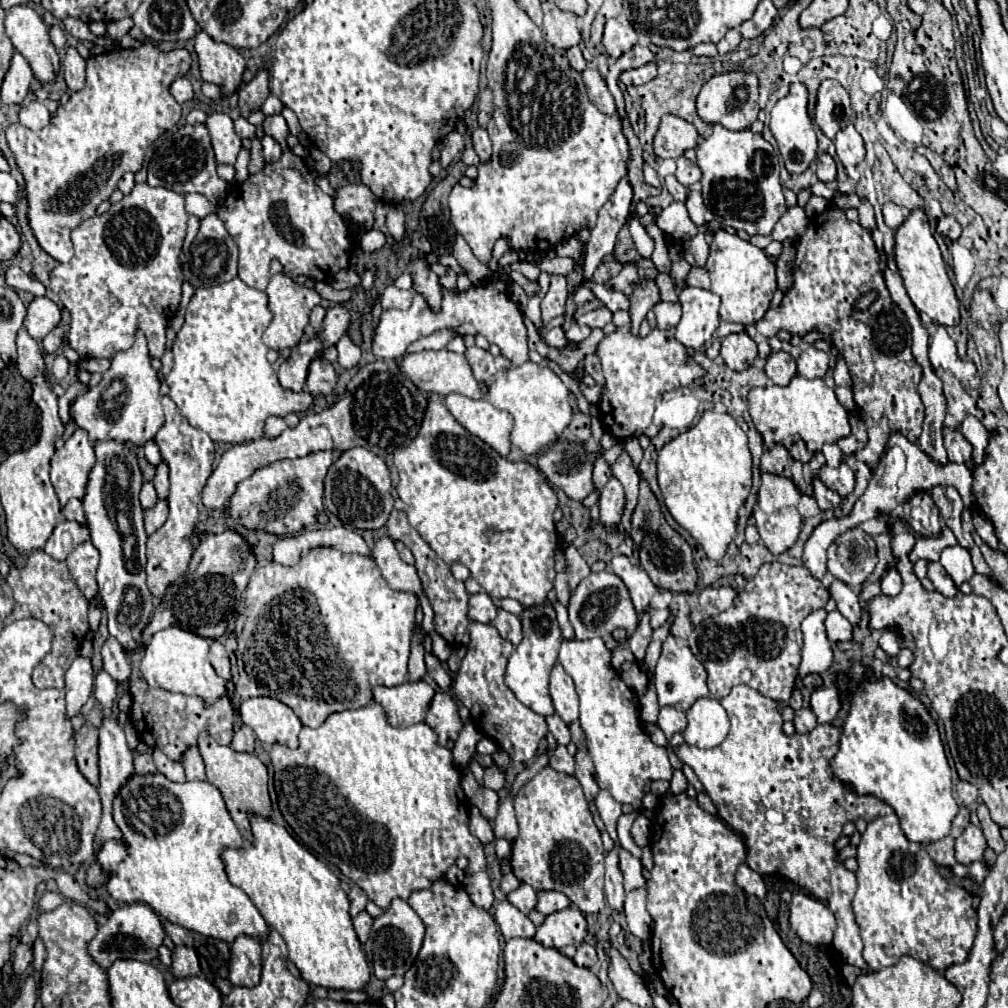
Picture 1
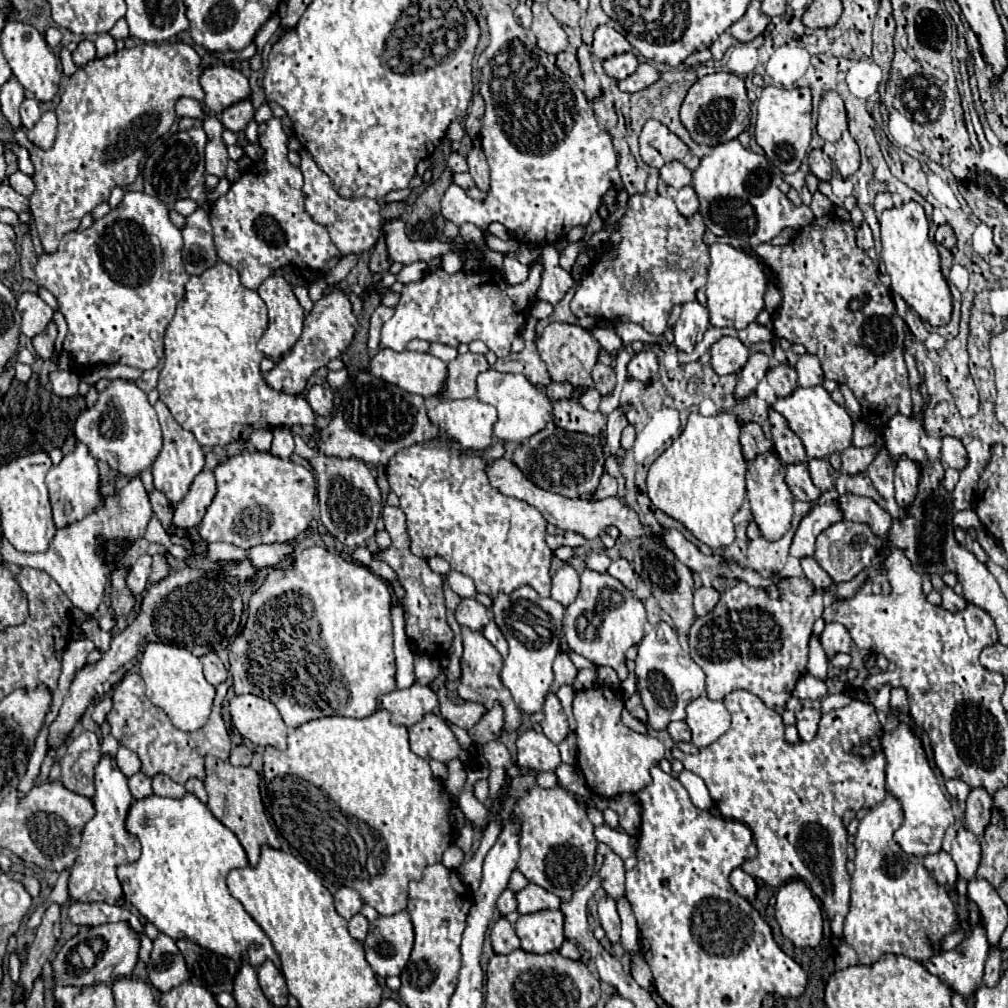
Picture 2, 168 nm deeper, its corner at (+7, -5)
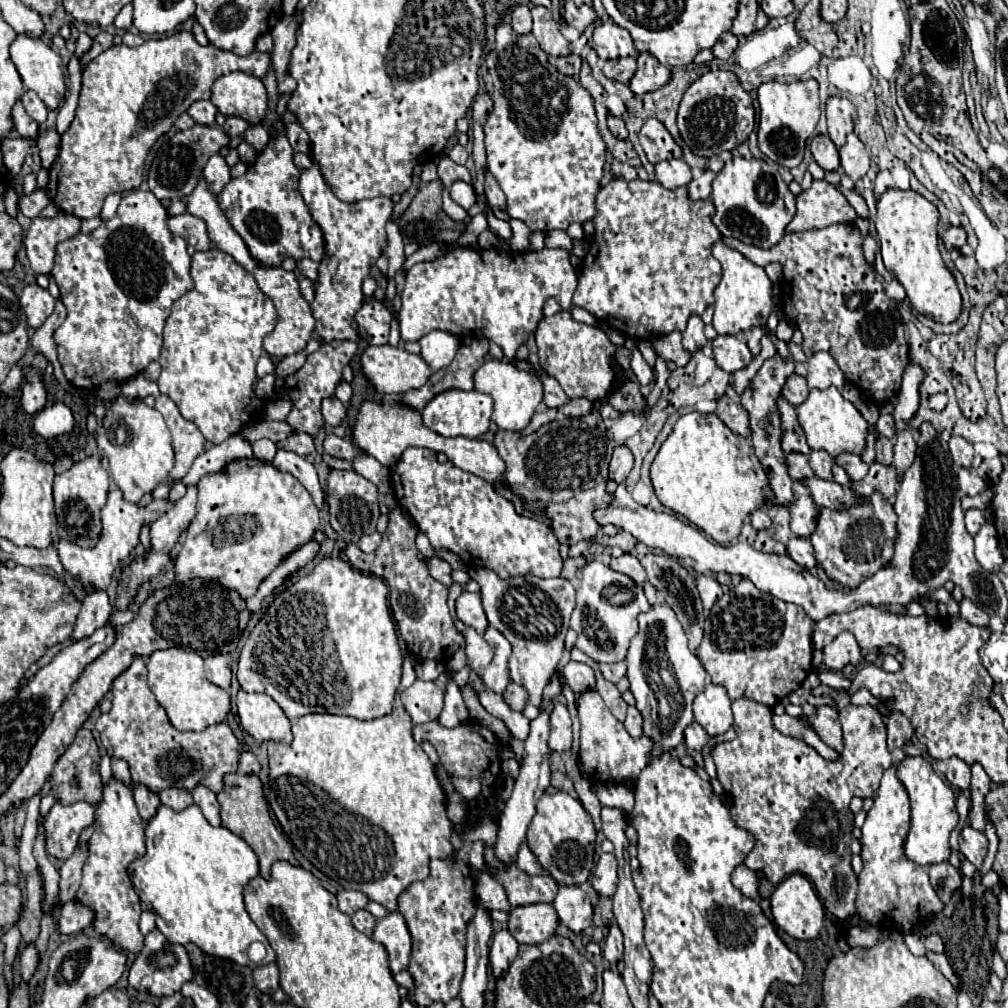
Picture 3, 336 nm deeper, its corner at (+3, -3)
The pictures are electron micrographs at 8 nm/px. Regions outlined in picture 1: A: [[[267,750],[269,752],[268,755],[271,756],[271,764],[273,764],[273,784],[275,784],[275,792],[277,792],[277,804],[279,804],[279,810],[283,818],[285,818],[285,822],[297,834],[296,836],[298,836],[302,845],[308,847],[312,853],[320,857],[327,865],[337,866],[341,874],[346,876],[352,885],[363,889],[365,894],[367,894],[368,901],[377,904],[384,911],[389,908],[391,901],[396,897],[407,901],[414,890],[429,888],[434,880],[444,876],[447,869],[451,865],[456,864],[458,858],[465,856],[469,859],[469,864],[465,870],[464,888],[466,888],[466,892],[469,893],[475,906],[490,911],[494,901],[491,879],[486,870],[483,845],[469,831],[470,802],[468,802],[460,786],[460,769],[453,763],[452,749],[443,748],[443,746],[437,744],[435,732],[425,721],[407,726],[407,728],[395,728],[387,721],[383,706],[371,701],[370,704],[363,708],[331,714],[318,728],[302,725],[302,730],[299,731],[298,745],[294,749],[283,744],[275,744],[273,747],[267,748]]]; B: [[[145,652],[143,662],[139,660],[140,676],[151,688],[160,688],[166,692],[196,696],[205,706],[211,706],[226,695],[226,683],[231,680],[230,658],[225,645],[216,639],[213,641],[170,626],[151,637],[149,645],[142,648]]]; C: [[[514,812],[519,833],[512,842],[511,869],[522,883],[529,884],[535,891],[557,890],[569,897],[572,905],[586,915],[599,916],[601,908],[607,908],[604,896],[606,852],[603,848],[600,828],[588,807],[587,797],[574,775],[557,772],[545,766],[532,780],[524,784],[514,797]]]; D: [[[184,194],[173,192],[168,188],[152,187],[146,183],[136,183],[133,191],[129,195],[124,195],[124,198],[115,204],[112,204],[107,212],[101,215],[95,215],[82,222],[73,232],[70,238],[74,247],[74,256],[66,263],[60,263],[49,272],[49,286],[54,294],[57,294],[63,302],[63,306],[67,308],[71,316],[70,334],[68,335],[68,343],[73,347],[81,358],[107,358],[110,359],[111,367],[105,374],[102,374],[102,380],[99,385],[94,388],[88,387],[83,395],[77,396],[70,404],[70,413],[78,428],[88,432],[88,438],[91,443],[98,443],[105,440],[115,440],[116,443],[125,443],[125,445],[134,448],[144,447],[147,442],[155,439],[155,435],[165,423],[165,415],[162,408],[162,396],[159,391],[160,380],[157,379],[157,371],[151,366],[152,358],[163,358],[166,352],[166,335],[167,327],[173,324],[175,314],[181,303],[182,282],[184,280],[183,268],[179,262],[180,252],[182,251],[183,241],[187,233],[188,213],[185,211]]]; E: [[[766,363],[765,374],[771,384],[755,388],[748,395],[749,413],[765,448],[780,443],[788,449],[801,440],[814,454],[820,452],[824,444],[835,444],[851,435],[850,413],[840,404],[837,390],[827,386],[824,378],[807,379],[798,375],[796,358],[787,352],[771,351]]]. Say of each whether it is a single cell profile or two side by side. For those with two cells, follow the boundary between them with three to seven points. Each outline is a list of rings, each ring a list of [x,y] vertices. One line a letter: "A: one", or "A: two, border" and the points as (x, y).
A: one
B: two, border (210, 641), (207, 653), (209, 662), (226, 682)
C: one
D: two, border (110, 359), (133, 343), (138, 330), (143, 333), (151, 359)
E: two, border (797, 375), (785, 385), (771, 383)

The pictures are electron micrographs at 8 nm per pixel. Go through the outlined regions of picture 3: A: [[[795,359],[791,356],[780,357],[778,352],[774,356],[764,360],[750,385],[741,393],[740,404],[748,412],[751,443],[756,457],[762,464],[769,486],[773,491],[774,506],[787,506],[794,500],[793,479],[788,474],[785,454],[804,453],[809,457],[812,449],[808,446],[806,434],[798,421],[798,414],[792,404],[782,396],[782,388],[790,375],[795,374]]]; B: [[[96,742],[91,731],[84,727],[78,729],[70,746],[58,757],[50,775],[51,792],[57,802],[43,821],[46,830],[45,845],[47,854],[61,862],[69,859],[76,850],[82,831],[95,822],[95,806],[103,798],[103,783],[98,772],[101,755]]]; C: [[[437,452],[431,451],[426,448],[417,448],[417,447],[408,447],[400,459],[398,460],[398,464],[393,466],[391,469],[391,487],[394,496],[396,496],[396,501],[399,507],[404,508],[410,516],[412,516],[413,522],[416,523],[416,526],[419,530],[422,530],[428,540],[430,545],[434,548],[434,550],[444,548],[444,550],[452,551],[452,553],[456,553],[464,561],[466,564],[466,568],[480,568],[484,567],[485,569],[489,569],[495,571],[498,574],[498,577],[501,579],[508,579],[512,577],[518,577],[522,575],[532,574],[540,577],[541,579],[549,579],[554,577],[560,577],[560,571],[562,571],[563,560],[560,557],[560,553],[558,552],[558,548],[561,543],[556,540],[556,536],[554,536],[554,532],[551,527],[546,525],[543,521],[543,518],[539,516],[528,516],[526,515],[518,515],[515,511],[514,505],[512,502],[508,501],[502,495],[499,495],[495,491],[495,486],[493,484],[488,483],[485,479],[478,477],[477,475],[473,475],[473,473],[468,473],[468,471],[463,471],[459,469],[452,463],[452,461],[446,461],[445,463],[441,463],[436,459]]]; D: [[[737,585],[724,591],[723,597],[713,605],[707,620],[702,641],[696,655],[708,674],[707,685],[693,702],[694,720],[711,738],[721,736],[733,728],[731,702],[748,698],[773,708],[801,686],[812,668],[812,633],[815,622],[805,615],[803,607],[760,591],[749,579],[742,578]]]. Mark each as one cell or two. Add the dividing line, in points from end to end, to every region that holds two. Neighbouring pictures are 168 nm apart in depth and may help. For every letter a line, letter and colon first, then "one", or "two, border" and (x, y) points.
A: two, border (781, 395), (776, 400), (776, 406), (782, 431), (780, 444), (785, 453)
B: two, border (57, 802), (69, 805), (81, 800), (89, 802), (94, 806)
C: one
D: two, border (708, 680), (722, 685), (726, 689), (727, 696), (731, 701)

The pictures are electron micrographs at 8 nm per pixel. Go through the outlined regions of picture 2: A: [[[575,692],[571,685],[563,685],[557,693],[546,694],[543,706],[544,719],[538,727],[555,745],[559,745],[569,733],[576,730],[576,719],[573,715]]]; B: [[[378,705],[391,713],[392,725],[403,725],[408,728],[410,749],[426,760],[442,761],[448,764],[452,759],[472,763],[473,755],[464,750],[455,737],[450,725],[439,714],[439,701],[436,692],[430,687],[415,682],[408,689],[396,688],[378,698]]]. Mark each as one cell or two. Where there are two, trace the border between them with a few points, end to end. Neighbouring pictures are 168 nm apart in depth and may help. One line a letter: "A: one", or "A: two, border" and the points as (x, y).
A: two, border (556, 693), (565, 713), (569, 732)
B: two, border (438, 714), (434, 711), (427, 712), (408, 728)

